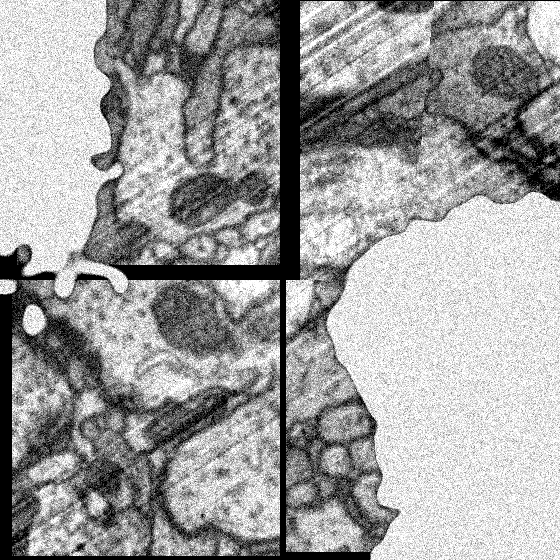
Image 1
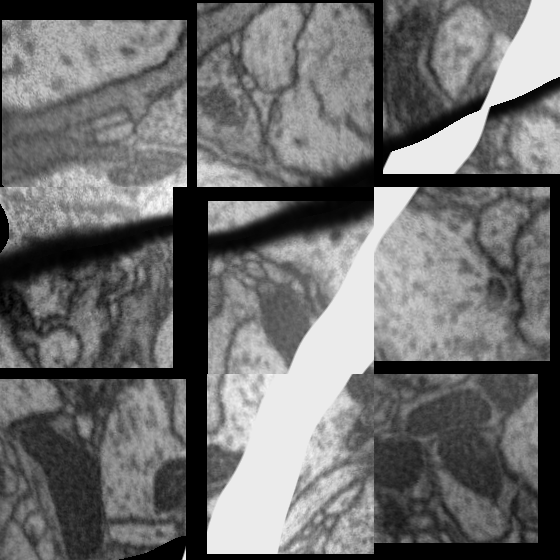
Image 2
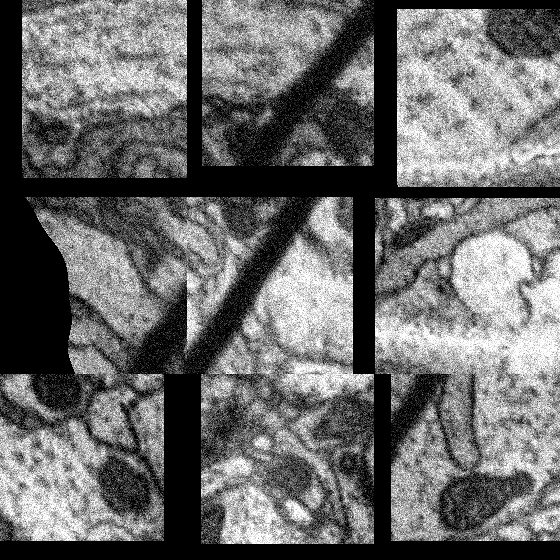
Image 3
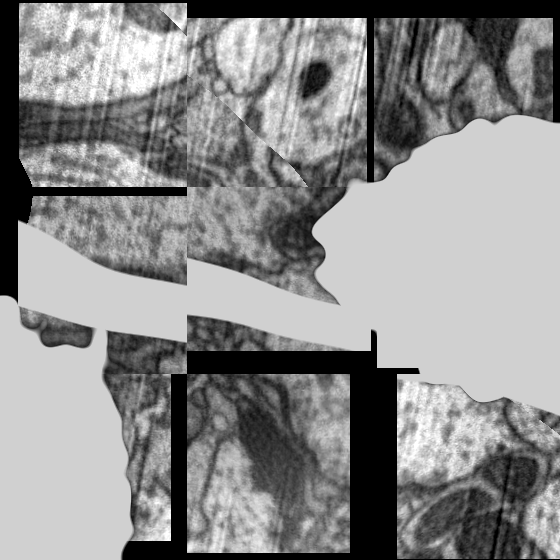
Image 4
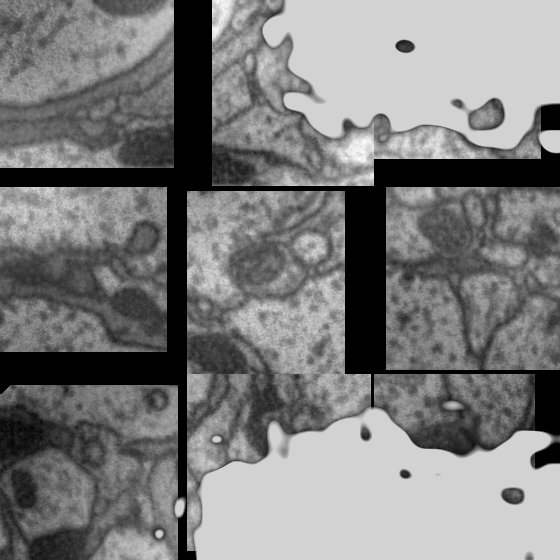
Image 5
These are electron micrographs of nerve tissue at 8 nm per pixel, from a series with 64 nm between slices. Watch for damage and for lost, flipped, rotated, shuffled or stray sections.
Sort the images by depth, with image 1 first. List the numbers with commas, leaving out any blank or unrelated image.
1, 3, 2, 4, 5

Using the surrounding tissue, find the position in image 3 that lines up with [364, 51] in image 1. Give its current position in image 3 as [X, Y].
[493, 101]

